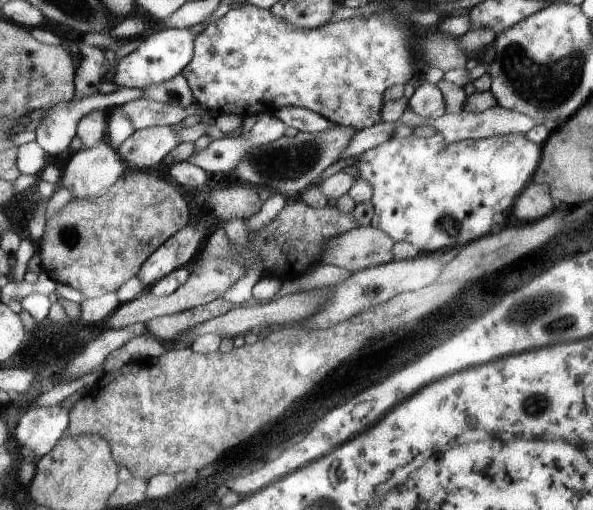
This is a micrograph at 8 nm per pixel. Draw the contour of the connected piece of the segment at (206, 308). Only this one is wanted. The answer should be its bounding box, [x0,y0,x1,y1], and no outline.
[145,297,265,341]

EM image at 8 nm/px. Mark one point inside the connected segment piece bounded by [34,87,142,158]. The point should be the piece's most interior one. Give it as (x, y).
(57, 128)

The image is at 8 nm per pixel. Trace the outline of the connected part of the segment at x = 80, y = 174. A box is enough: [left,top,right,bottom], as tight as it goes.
[61,138,127,200]

